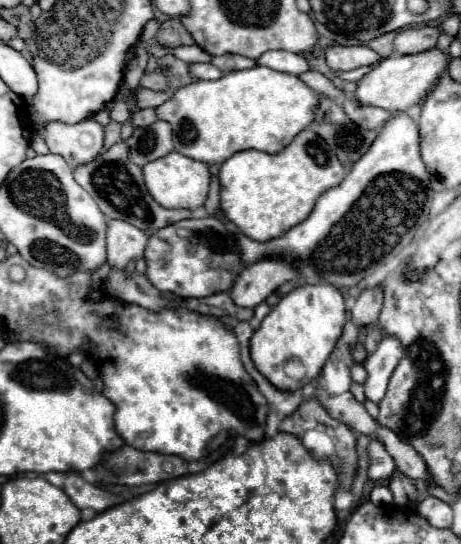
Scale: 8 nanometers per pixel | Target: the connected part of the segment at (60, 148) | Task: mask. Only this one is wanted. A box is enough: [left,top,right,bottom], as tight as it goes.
[44,120,104,168]

